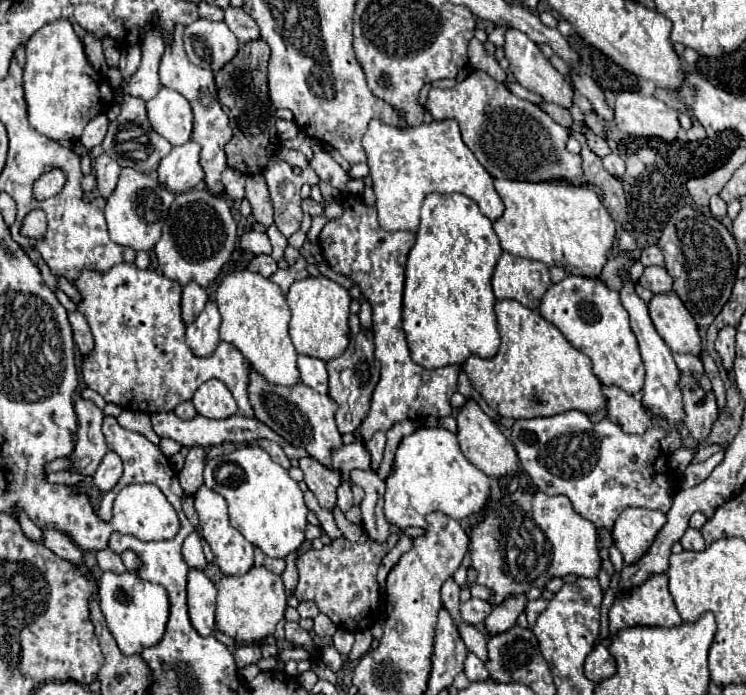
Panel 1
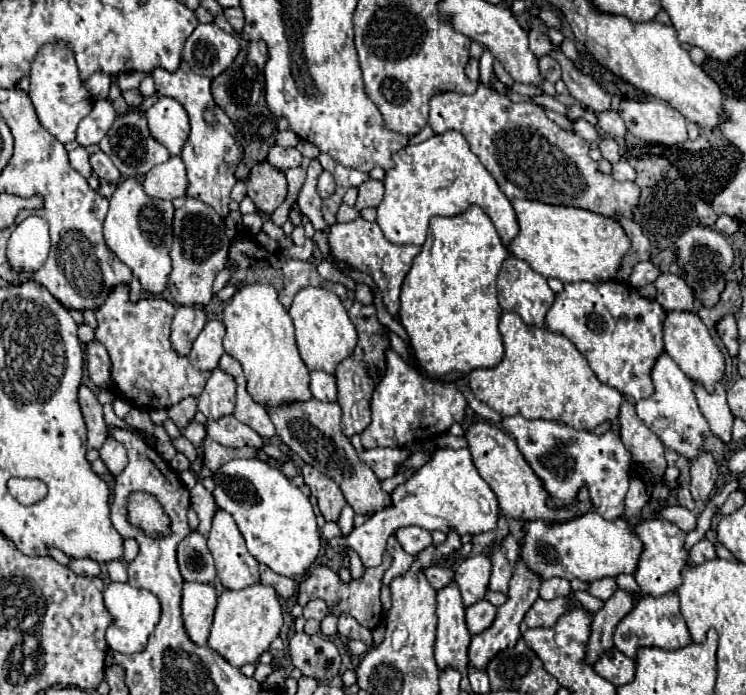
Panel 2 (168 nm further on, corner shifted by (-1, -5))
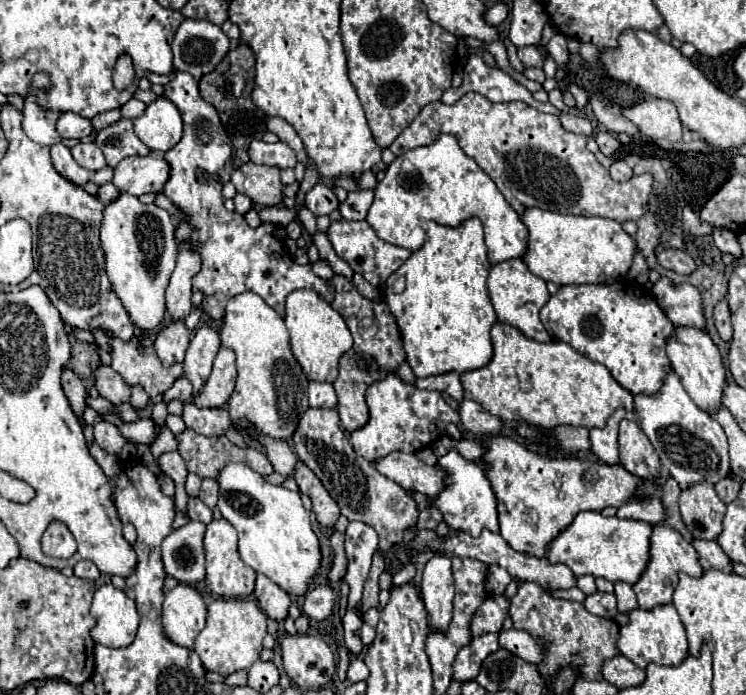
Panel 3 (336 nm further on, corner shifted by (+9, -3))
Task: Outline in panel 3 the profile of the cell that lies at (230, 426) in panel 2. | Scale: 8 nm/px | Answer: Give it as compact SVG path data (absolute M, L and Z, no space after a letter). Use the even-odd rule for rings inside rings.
M186 403L182 411L182 419L188 429L200 433L200 435L224 435L226 429L232 425L230 415L226 409L204 409L194 403Z

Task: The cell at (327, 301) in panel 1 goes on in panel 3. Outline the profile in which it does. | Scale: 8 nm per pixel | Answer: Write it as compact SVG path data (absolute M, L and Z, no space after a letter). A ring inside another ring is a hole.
M298 289L286 299L286 327L290 333L290 347L310 381L334 383L338 377L338 359L352 349L352 335L344 319L312 289Z

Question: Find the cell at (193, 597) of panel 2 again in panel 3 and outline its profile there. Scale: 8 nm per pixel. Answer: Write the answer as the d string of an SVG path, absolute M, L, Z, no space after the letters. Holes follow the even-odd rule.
M180 583L166 593L162 603L162 629L164 635L186 649L192 649L196 635L206 625L206 603L192 587Z

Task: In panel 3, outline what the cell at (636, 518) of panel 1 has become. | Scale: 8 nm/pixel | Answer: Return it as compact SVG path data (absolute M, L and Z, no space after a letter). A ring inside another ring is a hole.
M656 525L652 533L652 547L650 547L650 563L648 569L642 573L638 583L634 583L634 593L638 597L640 609L654 609L658 605L672 603L672 593L678 585L678 573L688 573L694 577L702 575L702 567L698 563L698 553L692 543L684 541L678 531L666 525Z

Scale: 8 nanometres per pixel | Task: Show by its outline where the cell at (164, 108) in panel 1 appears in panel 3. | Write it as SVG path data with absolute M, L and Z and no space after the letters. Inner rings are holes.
M166 97L148 105L146 113L134 119L134 131L150 151L166 153L182 137L182 117L172 101Z

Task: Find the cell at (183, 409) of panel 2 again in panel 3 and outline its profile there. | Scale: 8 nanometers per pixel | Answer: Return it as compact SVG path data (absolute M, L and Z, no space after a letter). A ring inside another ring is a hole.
M178 377L174 381L174 385L164 393L164 401L170 403L172 399L180 399L182 403L190 403L192 401L192 385L186 377Z

